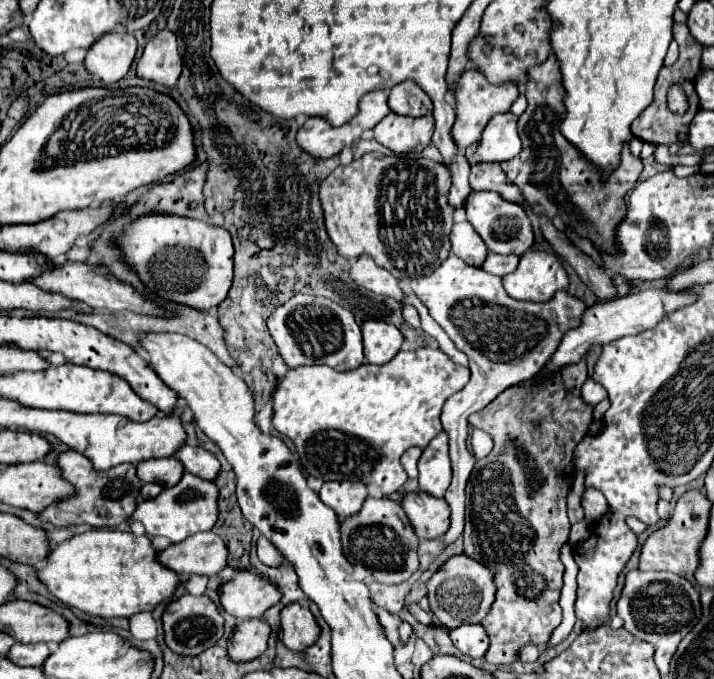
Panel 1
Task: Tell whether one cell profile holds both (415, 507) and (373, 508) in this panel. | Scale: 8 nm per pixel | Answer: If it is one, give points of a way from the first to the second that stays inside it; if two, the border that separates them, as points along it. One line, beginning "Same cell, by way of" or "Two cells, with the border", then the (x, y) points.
Two cells, with the border (400, 502), (402, 509), (404, 509), (406, 515), (408, 516), (408, 519), (410, 520), (411, 528), (414, 529), (415, 536), (418, 536), (420, 541)

